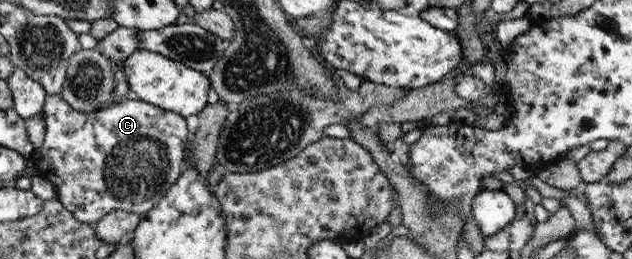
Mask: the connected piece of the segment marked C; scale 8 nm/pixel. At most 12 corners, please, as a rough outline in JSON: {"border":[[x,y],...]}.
{"border":[[47,95],[28,159],[81,223],[144,215],[184,168],[185,117]]}

